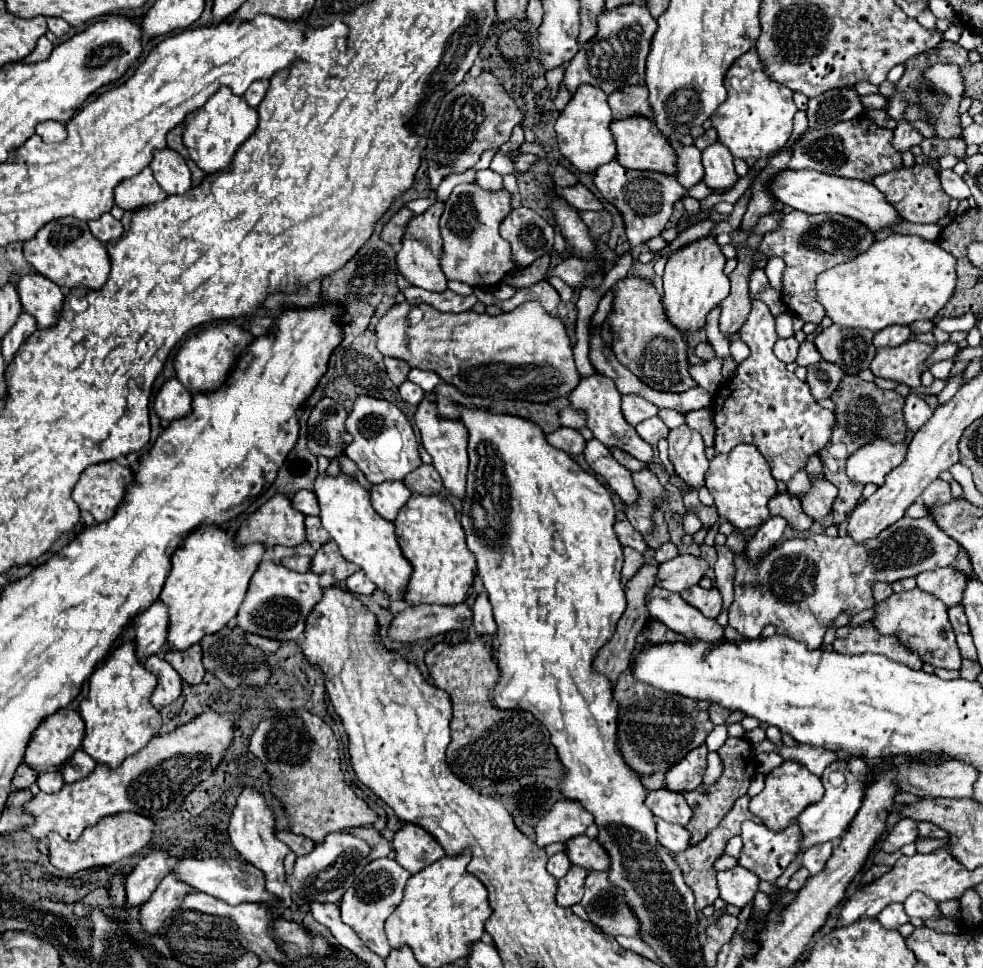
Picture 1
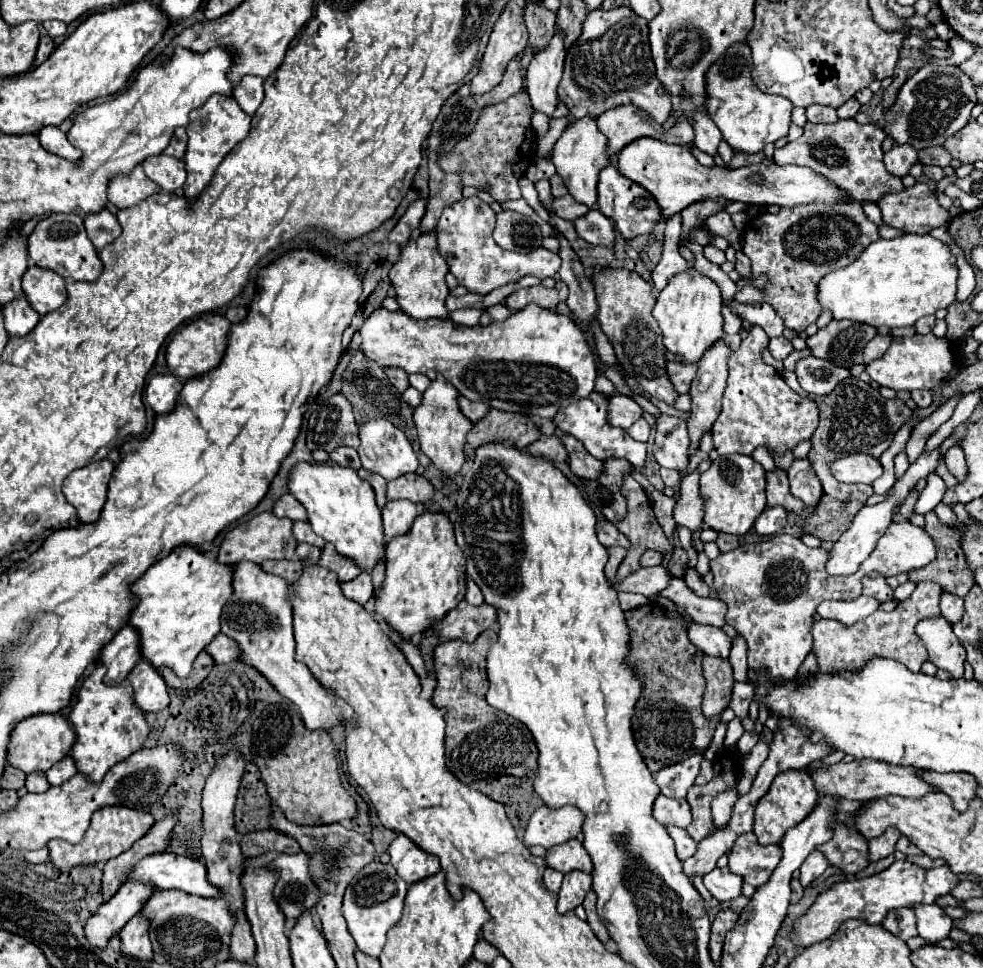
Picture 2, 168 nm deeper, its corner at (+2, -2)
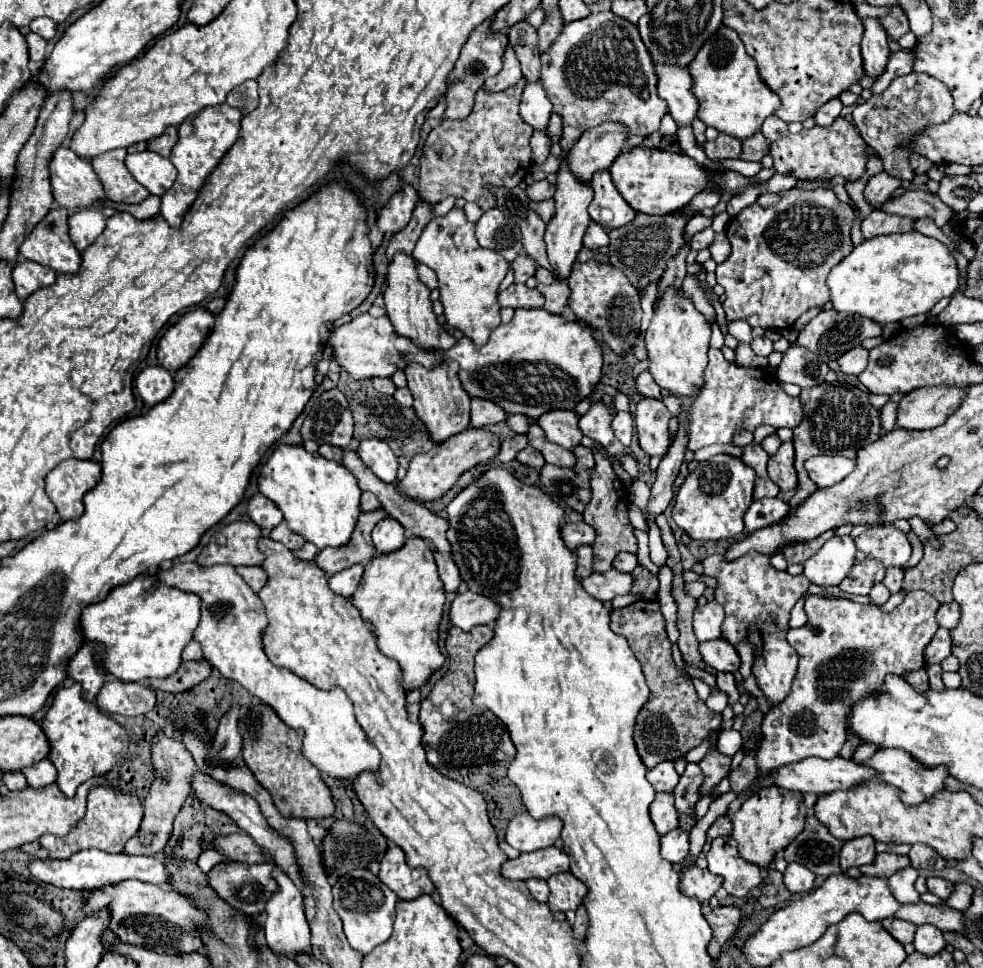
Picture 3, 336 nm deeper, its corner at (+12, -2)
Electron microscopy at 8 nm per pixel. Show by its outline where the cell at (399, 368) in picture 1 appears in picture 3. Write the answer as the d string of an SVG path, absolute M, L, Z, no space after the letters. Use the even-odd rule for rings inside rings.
M375 377L375 379L371 379L373 381L373 387L377 389L377 391L381 391L383 395L393 395L395 393L395 383L391 381L391 379L381 379L381 377Z

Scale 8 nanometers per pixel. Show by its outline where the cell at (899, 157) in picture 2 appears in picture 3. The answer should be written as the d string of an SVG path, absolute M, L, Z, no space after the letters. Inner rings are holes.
M883 171L883 173L879 173L879 175L875 175L875 177L869 179L869 183L867 183L863 195L865 195L867 203L869 203L873 209L881 209L881 205L891 197L891 193L893 193L899 185L901 185L901 183L899 183L897 179L889 177L889 175Z

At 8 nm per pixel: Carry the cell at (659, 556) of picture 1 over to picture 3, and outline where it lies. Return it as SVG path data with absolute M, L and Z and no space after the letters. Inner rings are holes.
M619 553L619 555L615 557L613 569L623 571L623 573L631 573L635 567L637 567L637 557L635 557L633 553Z

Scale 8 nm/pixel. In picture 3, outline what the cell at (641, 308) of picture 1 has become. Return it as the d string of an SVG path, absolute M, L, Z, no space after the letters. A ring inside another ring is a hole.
M577 261L573 265L573 271L567 279L571 295L567 305L575 313L577 319L583 319L589 327L601 329L603 341L617 353L629 353L631 357L631 345L635 343L639 335L641 325L641 295L639 291L629 283L629 279L609 263L599 261Z

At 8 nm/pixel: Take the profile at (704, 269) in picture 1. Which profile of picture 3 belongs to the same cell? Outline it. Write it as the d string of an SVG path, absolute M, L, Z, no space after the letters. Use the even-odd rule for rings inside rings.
M667 289L651 325L645 335L647 355L649 355L649 373L655 383L667 389L675 397L689 397L703 389L703 371L707 367L707 351L709 351L711 325L707 319L695 309L691 299L683 297L681 291Z

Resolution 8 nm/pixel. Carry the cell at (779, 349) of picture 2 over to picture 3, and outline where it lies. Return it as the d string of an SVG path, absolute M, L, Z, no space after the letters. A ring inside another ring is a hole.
M757 337L757 339L753 339L749 345L751 345L751 349L755 351L755 355L767 357L767 355L773 351L773 341L767 339L767 337Z

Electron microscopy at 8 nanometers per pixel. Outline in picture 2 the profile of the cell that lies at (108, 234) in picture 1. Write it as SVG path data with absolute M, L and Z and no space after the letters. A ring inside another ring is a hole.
M103 209L101 213L95 213L95 215L87 215L85 229L87 229L89 239L93 241L93 245L99 251L105 245L113 243L113 239L117 239L117 235L121 235L121 225L117 223L117 217L111 215L107 209Z

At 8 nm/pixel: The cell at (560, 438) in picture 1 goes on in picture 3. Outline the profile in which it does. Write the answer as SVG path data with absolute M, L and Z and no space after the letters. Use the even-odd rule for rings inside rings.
M525 447L523 451L519 451L517 461L523 463L523 465L529 465L529 467L535 467L535 469L541 469L545 465L543 455L539 451L535 451L533 447Z

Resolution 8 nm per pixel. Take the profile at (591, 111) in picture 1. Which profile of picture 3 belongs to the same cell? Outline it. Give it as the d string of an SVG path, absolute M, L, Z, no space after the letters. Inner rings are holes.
M561 163L559 171L557 171L557 191L555 191L555 215L553 219L547 223L545 229L545 243L547 243L547 255L549 255L549 263L553 267L553 277L557 281L563 281L569 277L571 267L583 247L583 235L585 229L591 223L591 217L587 213L587 207L593 199L593 189L589 183L579 183L573 173L569 171L567 165Z

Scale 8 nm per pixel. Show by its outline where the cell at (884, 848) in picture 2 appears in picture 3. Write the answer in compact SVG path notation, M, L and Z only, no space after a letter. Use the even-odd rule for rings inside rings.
M871 835L849 839L841 849L843 871L847 871L849 867L861 867L861 865L873 863L873 859L875 859L875 839Z

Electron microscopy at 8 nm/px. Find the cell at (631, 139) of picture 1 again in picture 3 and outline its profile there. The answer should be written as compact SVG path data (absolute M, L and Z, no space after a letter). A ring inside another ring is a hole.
M635 147L631 153L621 153L613 165L609 167L609 173L613 177L615 187L623 195L623 199L639 213L647 215L665 215L671 211L683 209L699 191L703 191L707 185L717 185L721 191L737 191L751 187L751 179L743 177L735 171L725 171L717 177L707 177L707 171L699 167L691 157L685 153L669 153L661 149L643 149Z

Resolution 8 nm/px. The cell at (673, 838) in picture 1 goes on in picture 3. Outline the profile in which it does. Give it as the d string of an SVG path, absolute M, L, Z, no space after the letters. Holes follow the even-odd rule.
M673 829L661 837L661 855L671 863L681 863L689 853L689 833L683 829Z

